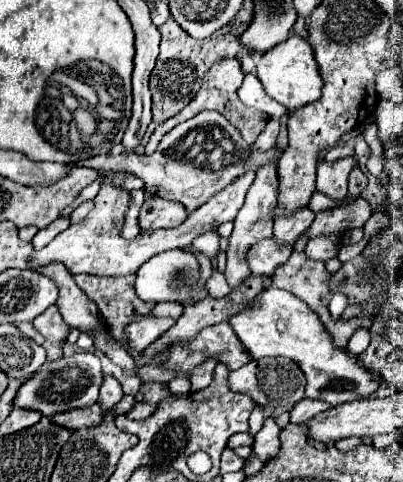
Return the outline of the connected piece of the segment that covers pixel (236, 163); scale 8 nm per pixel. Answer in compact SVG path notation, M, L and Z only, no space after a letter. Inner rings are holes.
M204 110L198 116L174 126L168 134L164 134L160 146L152 156L104 154L78 164L102 170L104 174L110 170L128 170L130 174L142 178L148 188L154 188L156 196L164 200L178 200L188 208L188 212L192 212L210 196L220 192L220 188L236 180L236 176L242 176L244 172L248 172L248 168L258 170L262 164L272 160L272 156L274 148L270 148L264 154L254 152L254 148L242 140L240 132L220 112Z

